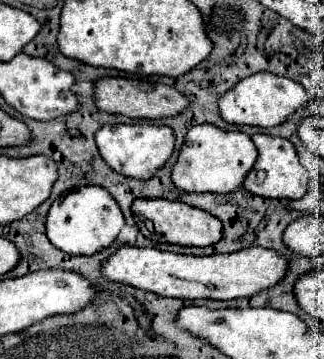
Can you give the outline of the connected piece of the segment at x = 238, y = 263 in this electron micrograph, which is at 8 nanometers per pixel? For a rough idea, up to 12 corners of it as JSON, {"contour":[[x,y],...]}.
{"contour":[[121,247],[107,281],[181,299],[251,297],[285,275],[271,249],[189,257]]}

